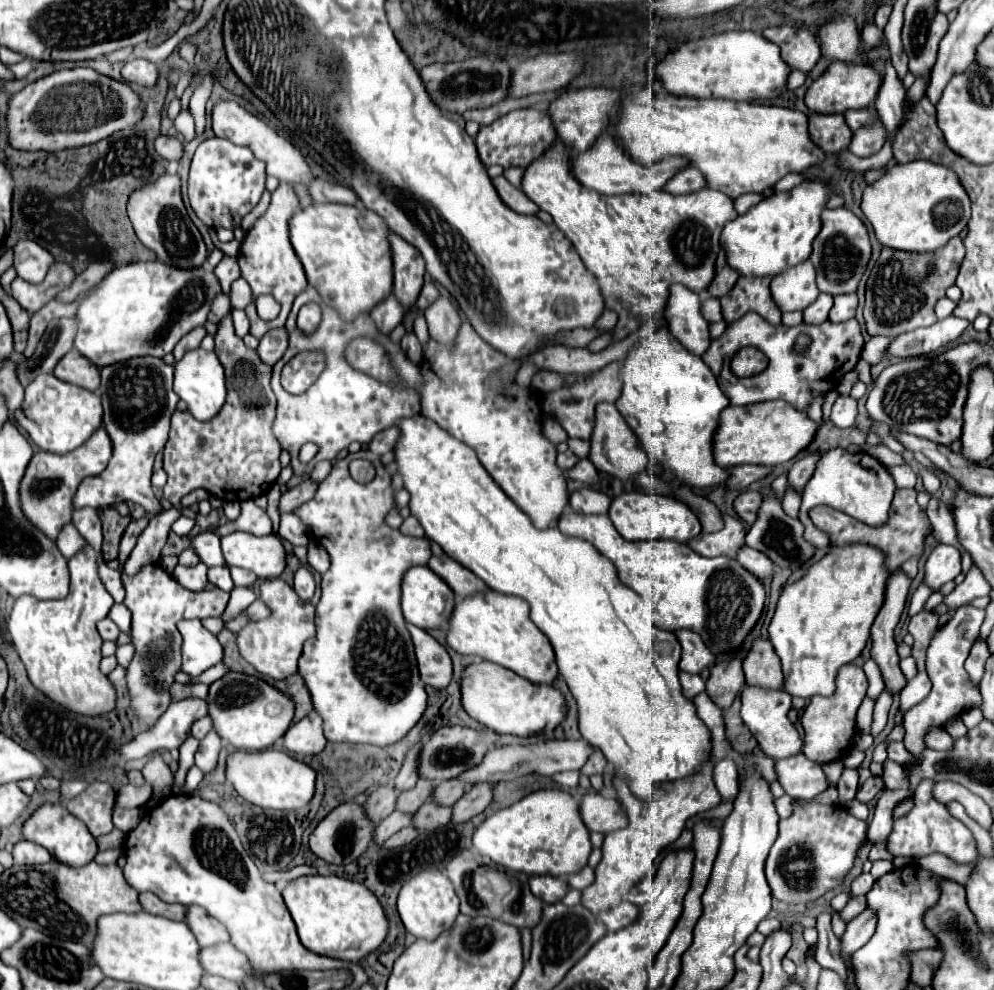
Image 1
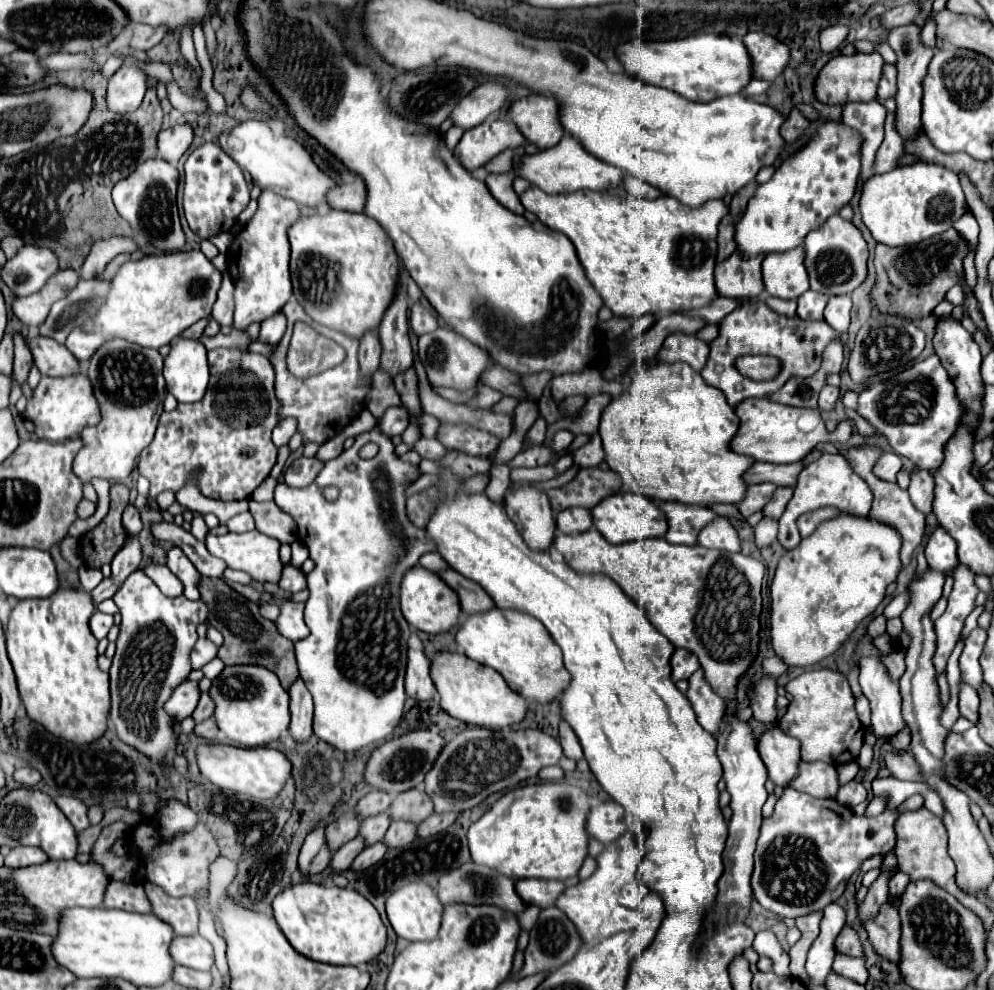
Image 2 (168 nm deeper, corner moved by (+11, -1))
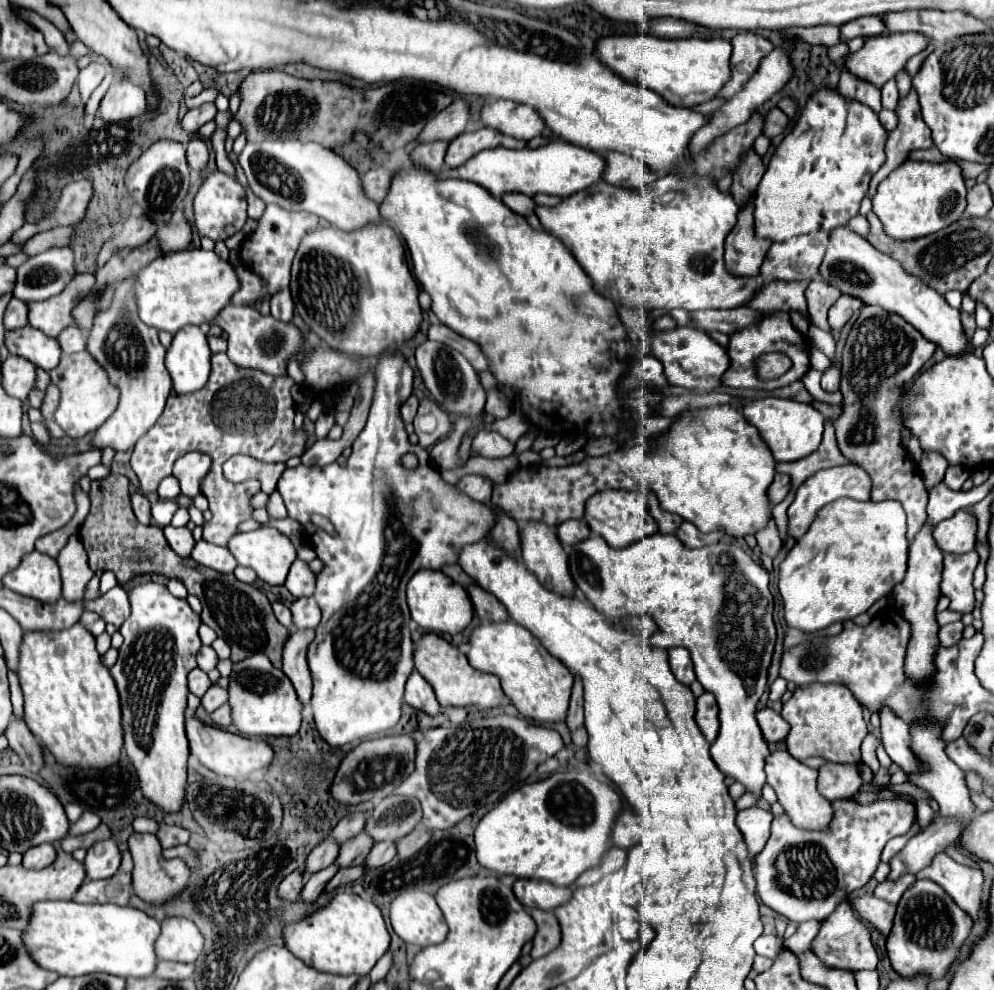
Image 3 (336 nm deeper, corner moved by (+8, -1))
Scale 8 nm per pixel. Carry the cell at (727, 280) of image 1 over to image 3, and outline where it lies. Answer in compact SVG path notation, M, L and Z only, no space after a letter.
M751 149L747 153L747 159L743 159L743 167L739 167L739 171L735 171L733 183L731 183L731 193L739 207L743 207L751 199L763 173L765 173L765 167L761 163L761 157L755 153L755 149Z

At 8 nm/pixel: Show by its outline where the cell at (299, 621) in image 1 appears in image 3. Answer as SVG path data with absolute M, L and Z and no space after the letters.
M301 597L291 605L291 613L293 613L293 621L297 629L305 629L305 627L317 627L321 621L321 611L319 605L315 603L313 597Z

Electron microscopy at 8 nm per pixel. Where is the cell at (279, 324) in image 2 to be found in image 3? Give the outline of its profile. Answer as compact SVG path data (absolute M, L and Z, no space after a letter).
M289 289L277 291L271 297L271 315L279 321L291 321L293 319L293 299Z

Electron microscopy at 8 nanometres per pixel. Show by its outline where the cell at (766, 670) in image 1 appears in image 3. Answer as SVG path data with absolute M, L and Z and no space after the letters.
M763 709L763 711L757 711L757 723L761 727L761 733L763 737L769 741L769 743L779 743L779 741L785 741L787 733L789 733L789 725L787 721L771 711L771 709Z

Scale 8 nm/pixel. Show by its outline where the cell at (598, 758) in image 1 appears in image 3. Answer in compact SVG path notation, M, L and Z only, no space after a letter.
M575 675L573 695L571 695L571 705L569 705L569 715L567 715L567 727L575 731L581 725L583 725L583 683L579 675Z

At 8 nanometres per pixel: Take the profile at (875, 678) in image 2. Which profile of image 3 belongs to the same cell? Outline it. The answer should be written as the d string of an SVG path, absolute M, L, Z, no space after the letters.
M881 709L881 741L895 765L899 765L907 775L917 775L925 771L925 765L911 751L911 733L907 723L901 723L891 711Z

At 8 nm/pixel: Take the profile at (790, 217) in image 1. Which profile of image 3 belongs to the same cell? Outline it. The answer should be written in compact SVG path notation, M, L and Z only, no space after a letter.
M821 87L813 91L801 109L795 127L785 135L785 139L775 149L765 175L755 191L755 231L759 237L771 241L789 241L793 237L813 233L813 231L833 231L849 223L851 217L859 213L859 205L867 195L871 177L883 165L883 143L889 131L881 125L875 111L857 99L847 99L835 89Z

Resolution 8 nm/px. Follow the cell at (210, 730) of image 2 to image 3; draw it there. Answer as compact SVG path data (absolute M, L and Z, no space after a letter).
M225 703L223 707L219 707L217 711L211 713L211 721L215 727L221 727L221 729L227 729L231 725L231 707L229 703Z

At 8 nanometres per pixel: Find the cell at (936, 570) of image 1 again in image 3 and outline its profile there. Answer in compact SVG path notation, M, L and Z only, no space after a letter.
M955 511L953 517L935 527L935 541L943 553L967 553L975 549L977 519L969 511Z

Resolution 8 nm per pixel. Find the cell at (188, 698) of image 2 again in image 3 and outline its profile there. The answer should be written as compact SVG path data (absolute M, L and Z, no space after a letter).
M195 667L191 673L189 673L189 689L197 695L197 697L203 697L203 693L211 687L211 681L207 677L205 671L201 671L199 667Z

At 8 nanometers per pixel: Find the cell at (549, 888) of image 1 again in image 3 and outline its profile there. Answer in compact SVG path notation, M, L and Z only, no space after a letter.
M517 879L513 885L513 893L519 899L519 903L527 909L543 909L551 911L563 903L567 903L573 895L569 887L557 887L551 885L549 881L539 881L539 879Z

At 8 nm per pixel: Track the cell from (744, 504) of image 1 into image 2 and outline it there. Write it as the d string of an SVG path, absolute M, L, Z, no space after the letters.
M760 483L760 485L750 485L746 491L746 499L740 501L736 507L742 517L750 517L752 513L760 511L772 497L776 485L774 483Z

